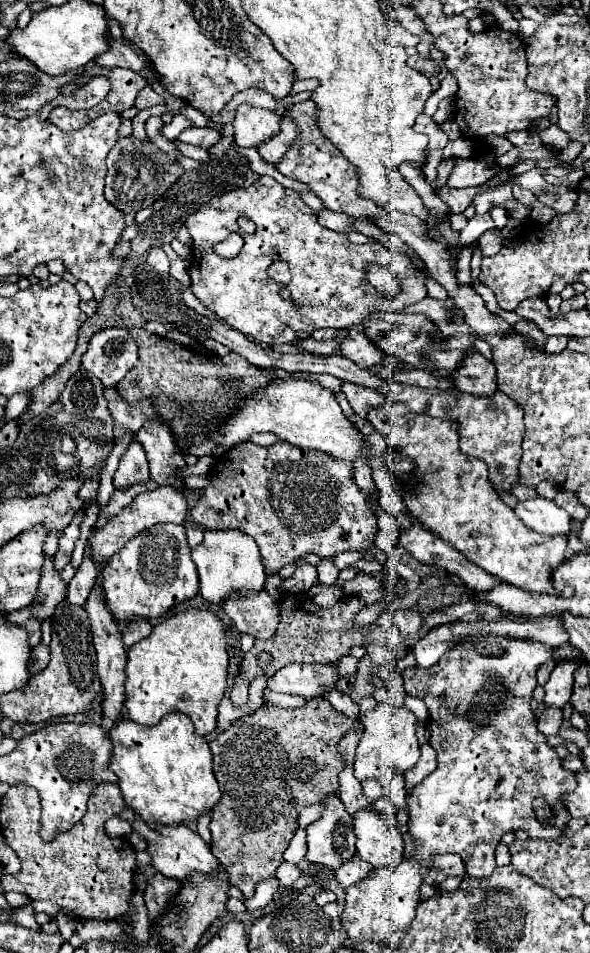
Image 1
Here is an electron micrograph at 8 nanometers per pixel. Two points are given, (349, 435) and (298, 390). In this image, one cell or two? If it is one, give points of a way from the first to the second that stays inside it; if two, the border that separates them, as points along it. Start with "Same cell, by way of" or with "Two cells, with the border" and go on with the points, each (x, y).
Same cell, by way of (300, 405)

